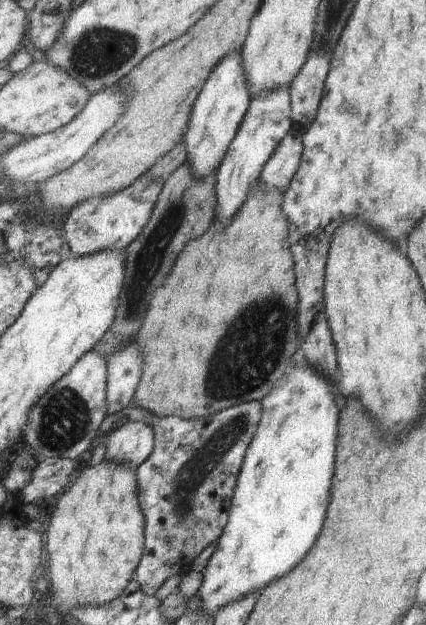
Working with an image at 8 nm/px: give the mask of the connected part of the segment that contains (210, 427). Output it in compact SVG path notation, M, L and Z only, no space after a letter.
M255 400L193 420L179 416L167 416L164 419L157 416L150 419L150 425L156 431L155 449L152 456L136 469L139 498L146 517L145 555L133 576L133 580L146 595L156 595L158 589L166 585L166 581L170 581L170 577L174 577L175 573L182 578L194 563L194 559L210 543L222 538L229 524L238 477L257 426L260 424L262 413L262 403Z

